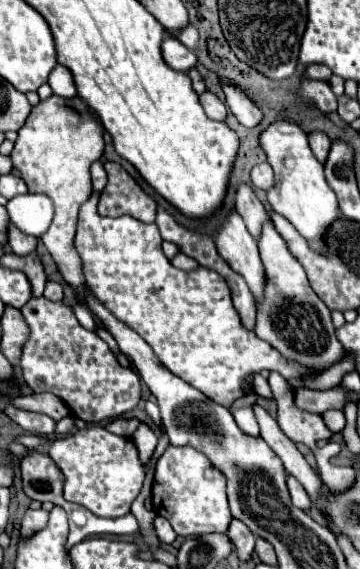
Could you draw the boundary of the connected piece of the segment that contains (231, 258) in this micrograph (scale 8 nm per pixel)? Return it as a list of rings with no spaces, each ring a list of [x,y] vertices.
[[[236,211],[230,213],[214,233],[214,245],[228,265],[246,279],[252,295],[260,299],[264,291],[264,265],[258,255],[256,239],[248,235],[248,229]]]

